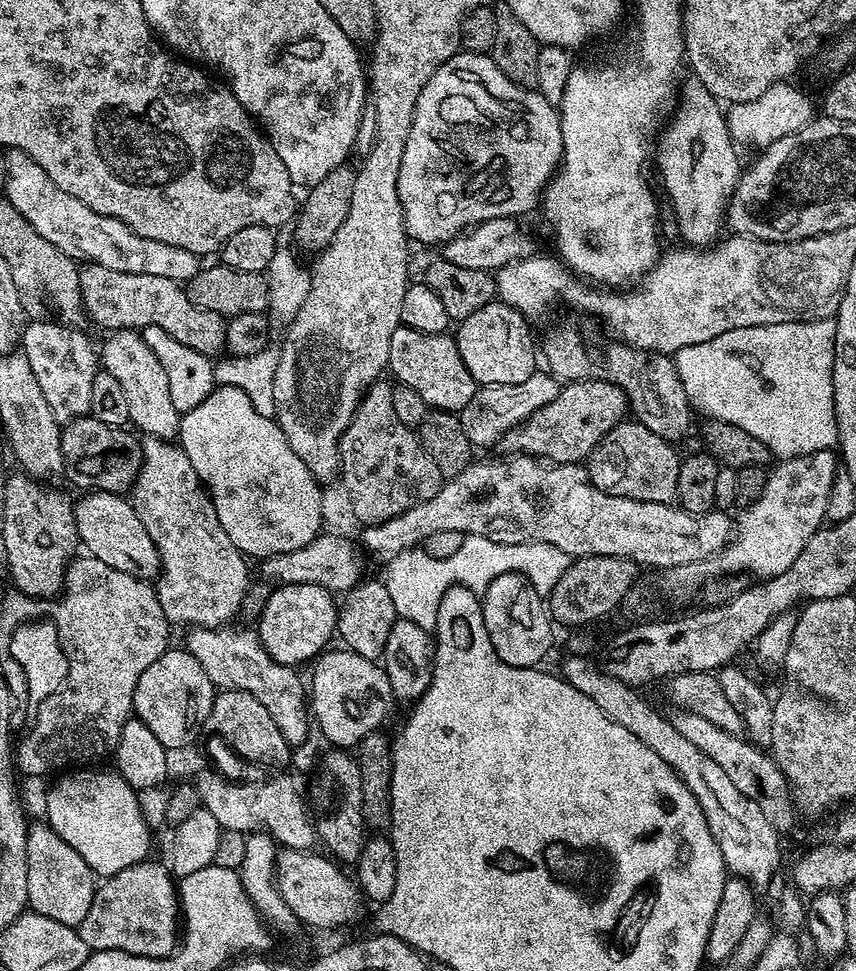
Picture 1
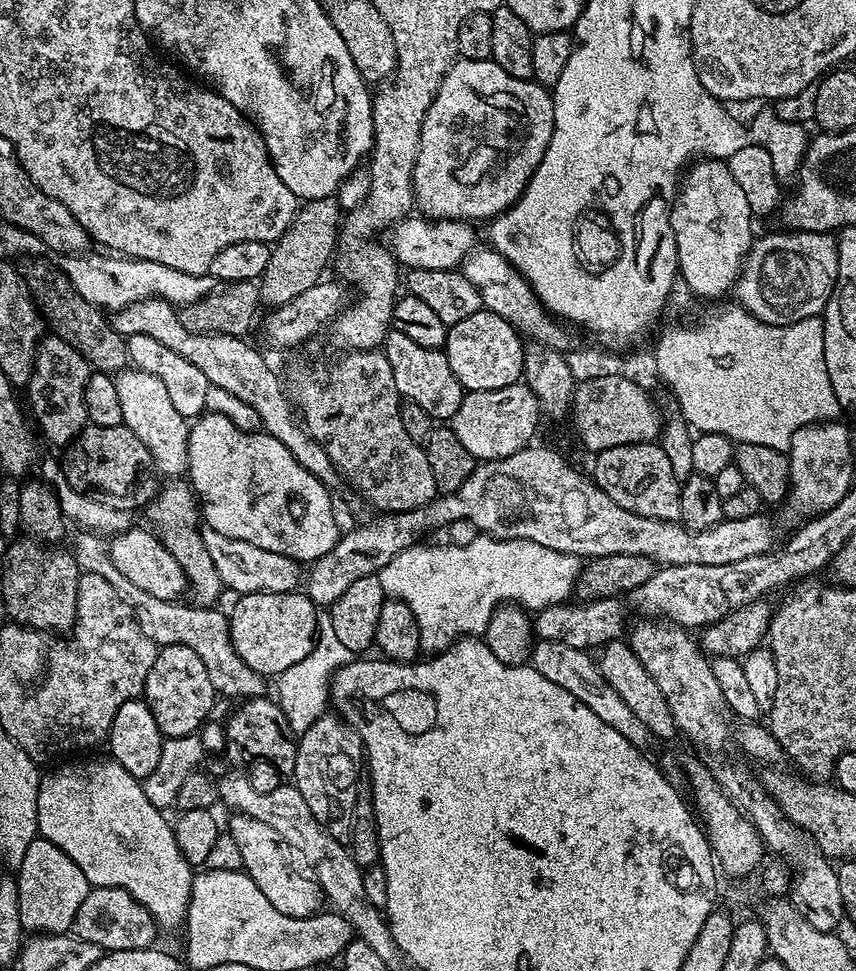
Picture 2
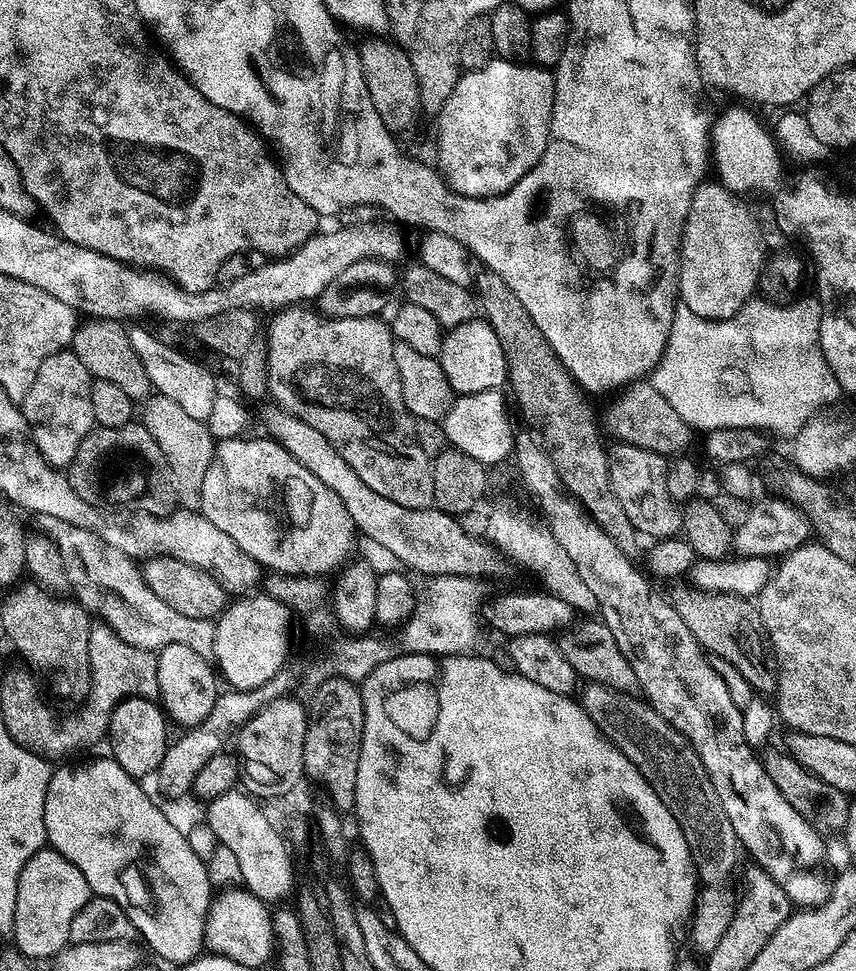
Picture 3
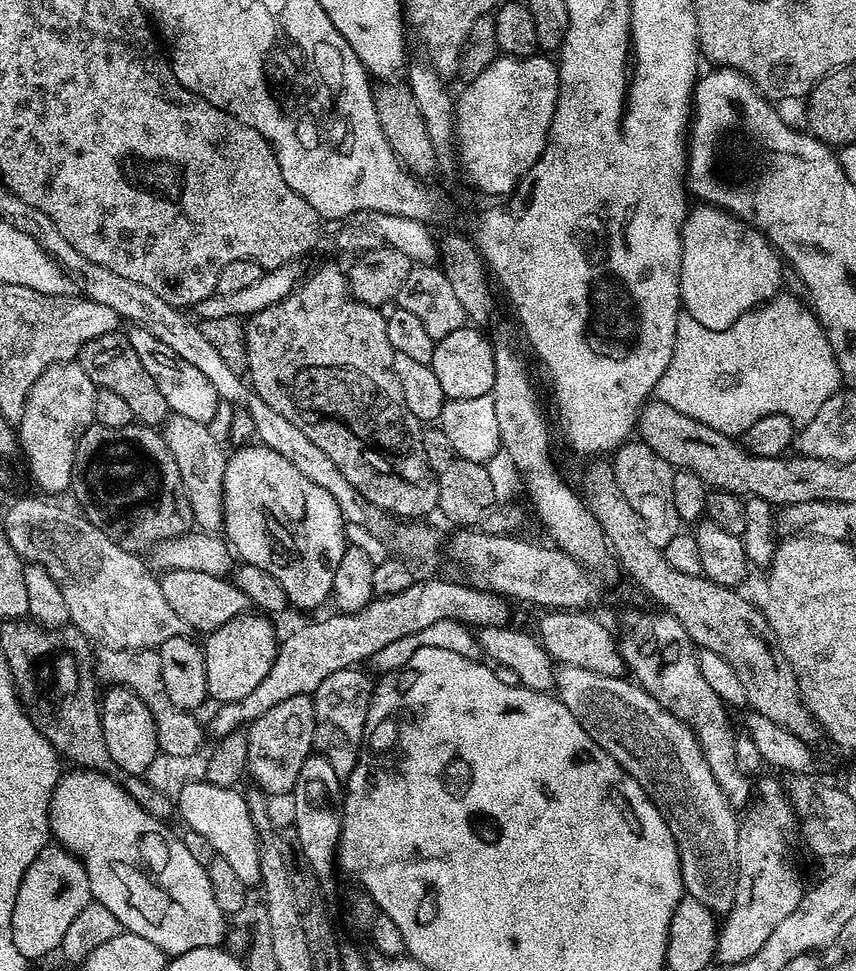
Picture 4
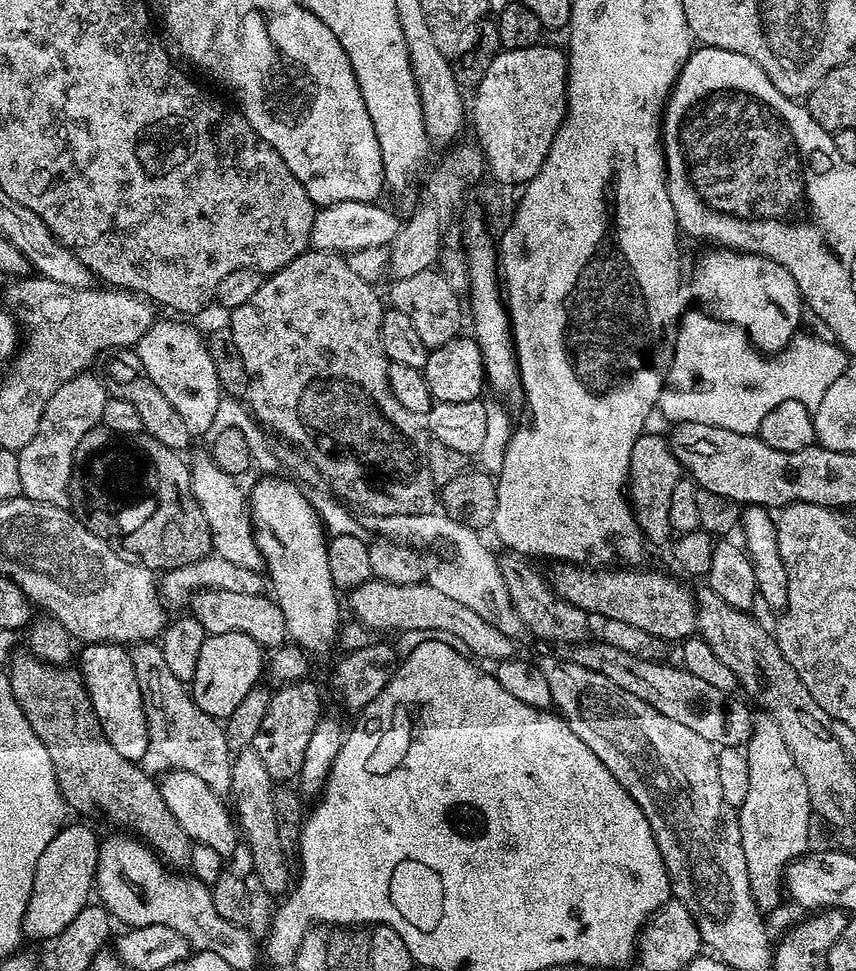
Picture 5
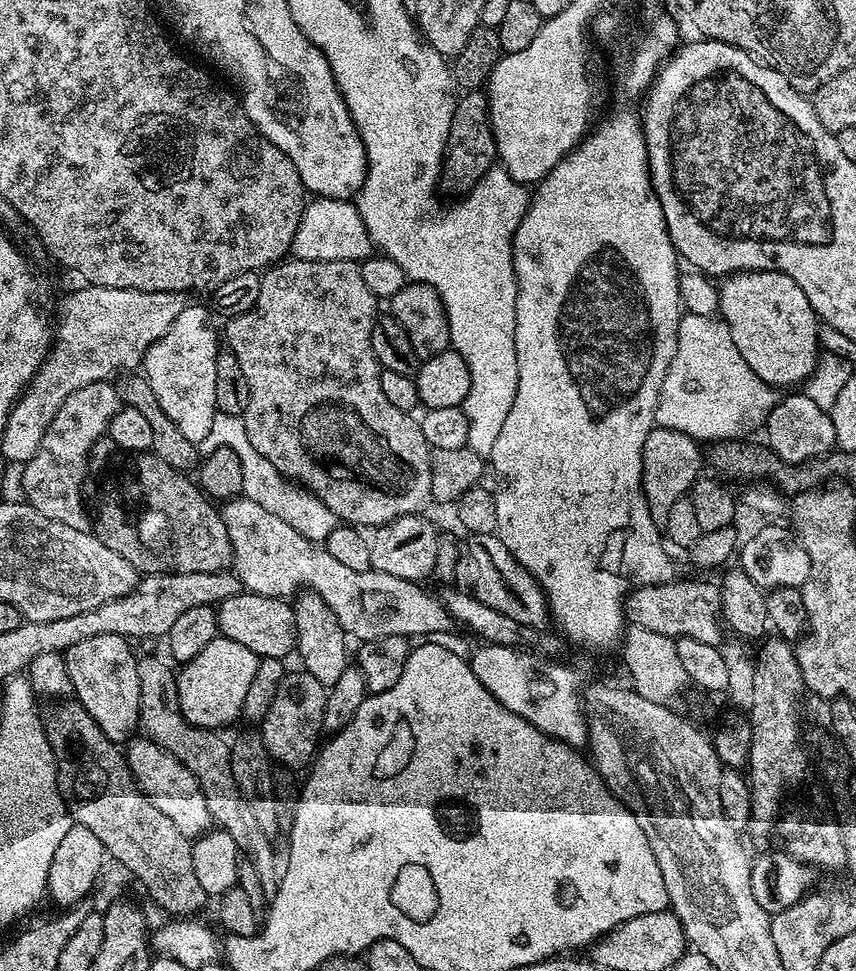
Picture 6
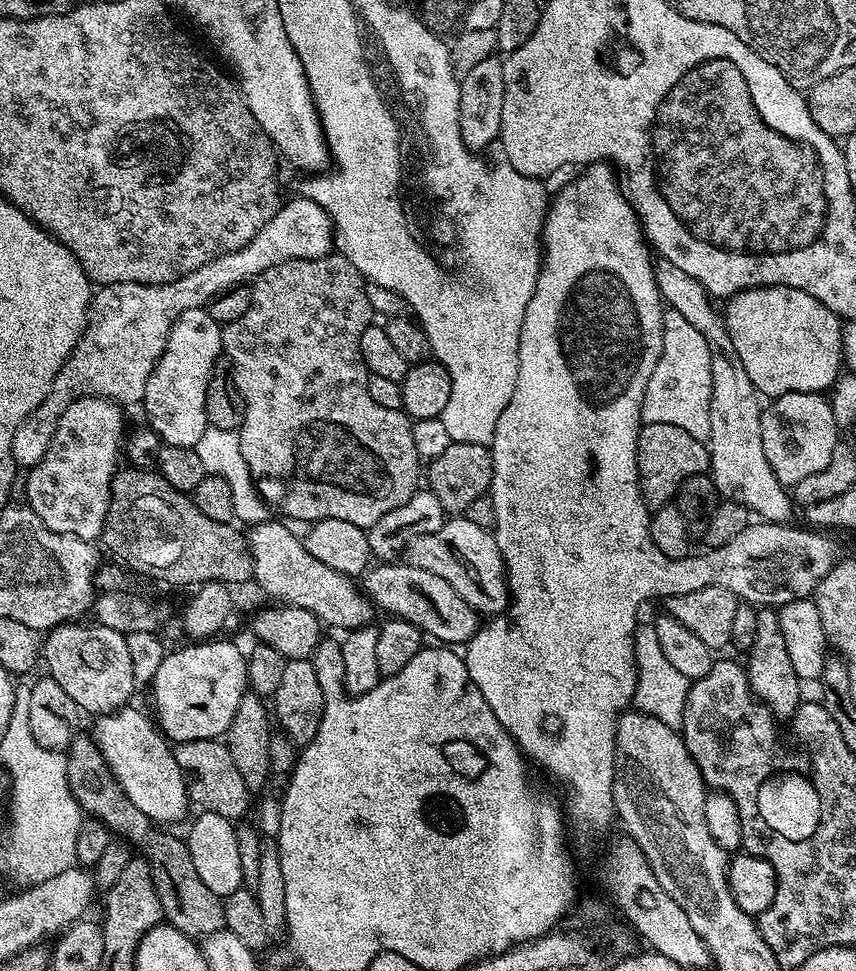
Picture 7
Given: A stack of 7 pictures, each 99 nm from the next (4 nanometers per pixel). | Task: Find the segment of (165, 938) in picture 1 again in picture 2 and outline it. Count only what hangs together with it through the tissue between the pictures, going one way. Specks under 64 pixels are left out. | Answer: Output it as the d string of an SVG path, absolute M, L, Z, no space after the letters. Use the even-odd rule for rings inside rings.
M92 888L86 902L78 906L74 925L75 935L86 942L94 942L105 953L150 948L157 943L158 925L154 917L124 888Z

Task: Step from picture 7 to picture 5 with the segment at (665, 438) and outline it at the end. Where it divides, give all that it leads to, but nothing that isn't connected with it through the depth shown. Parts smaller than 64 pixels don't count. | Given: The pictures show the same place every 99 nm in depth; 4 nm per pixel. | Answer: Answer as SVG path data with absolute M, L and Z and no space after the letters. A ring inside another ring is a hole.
M652 430L634 442L634 451L630 453L630 470L628 471L628 487L626 489L636 513L636 521L644 532L644 539L649 545L664 544L673 539L670 526L670 498L674 494L674 486L682 478L682 469L678 458L672 453L667 439L662 435L655 436Z

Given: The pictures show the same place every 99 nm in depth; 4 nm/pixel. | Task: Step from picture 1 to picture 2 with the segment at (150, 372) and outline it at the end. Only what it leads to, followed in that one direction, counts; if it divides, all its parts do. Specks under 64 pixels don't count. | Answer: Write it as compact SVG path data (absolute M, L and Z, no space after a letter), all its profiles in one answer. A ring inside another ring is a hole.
M129 366L115 373L114 379L118 386L118 395L122 401L122 418L124 425L138 438L142 438L142 446L150 450L156 467L165 477L180 478L188 471L188 429L189 421L178 414L174 402L162 378L155 376L146 369Z

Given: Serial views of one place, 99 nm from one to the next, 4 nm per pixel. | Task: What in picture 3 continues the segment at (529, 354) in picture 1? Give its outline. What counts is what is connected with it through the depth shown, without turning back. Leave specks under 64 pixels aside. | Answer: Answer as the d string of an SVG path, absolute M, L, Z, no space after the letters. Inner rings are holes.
M483 318L462 322L447 329L438 359L453 393L469 396L486 390L500 390L507 385L508 367L502 342L498 342L498 334L494 334L494 330Z

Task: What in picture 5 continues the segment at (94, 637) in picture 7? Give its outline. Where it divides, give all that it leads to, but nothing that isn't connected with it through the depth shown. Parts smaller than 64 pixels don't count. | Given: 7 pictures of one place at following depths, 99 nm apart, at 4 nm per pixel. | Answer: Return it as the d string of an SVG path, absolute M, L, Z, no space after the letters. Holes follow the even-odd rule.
M84 644L78 652L78 671L84 677L84 685L90 694L90 702L94 706L94 714L98 714L98 722L106 734L106 739L122 758L143 761L144 755L149 755L148 723L146 722L146 710L142 690L138 686L138 674L134 674L134 662L131 651L123 644Z

